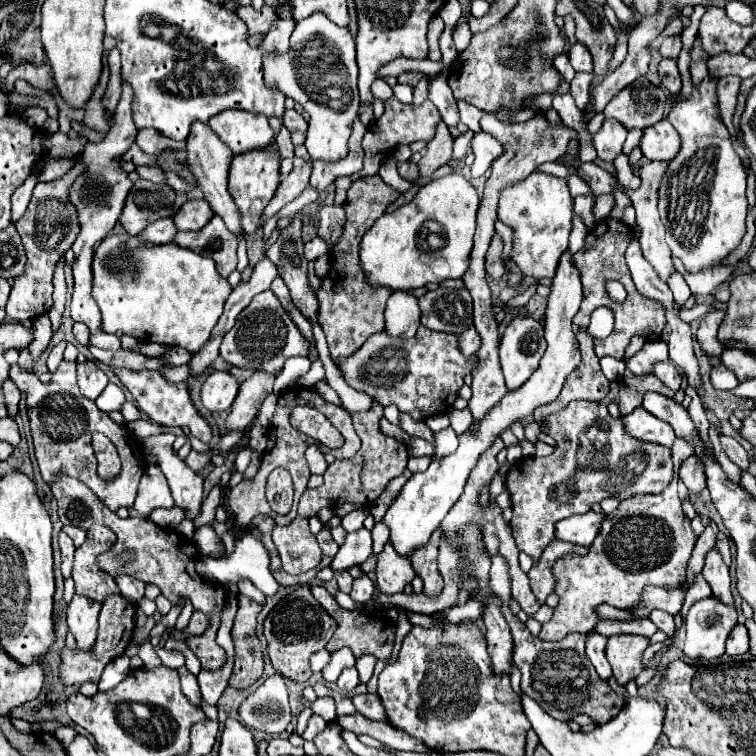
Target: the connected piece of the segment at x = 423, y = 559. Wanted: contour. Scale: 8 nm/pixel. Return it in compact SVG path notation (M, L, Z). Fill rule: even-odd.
M437 528L437 532L433 532L433 536L429 538L429 544L425 544L425 548L417 548L417 552L413 552L413 556L411 556L415 572L425 582L423 592L429 596L437 596L443 588L443 580L437 570L439 542L441 542L441 528Z

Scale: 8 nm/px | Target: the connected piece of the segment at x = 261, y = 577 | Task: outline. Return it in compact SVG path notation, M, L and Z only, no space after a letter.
M243 530L235 536L235 548L229 556L221 556L221 558L211 558L211 556L201 556L201 560L197 562L197 572L203 574L205 578L209 578L211 582L219 582L219 584L227 584L227 582L241 582L241 580L249 580L253 582L265 596L273 596L279 592L279 582L273 578L271 568L269 568L269 552L263 546L263 542L259 538L255 538L249 530Z

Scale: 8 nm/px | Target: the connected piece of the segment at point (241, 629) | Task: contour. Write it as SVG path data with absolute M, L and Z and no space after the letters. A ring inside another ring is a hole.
M239 594L239 610L231 632L235 644L235 666L229 678L229 686L237 690L249 688L263 674L263 652L259 638L255 634L259 612L261 604Z

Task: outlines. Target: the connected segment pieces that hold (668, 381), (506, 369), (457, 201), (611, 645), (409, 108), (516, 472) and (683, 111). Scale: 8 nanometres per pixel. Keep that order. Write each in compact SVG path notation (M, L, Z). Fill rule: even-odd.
M661 362L661 364L657 364L655 366L655 370L653 370L653 374L665 384L665 386L669 386L671 390L679 390L681 388L681 374L679 374L679 370L671 364L671 362Z
M525 314L515 316L501 338L501 368L507 390L517 390L537 370L545 352L543 324Z
M457 174L431 180L415 198L399 210L383 214L361 240L359 264L363 276L371 286L387 286L391 290L415 290L431 282L439 284L449 278L461 278L469 268L469 254L473 248L475 218L479 198L471 182ZM439 232L443 238L441 248L431 248L427 236Z
M619 634L611 636L607 642L607 660L613 666L613 676L619 684L627 684L629 680L637 678L643 670L641 656L649 646L649 638L633 636L633 634Z
M397 98L389 100L389 102L385 104L383 116L381 116L379 120L375 120L375 122L369 126L369 130L367 130L367 134L365 134L365 138L363 138L365 160L363 160L361 172L357 172L357 174L353 174L353 176L341 176L341 178L335 180L335 204L341 206L341 204L345 202L345 192L347 192L347 188L349 188L357 178L377 174L377 172L379 172L379 166L383 164L383 160L385 160L397 146L401 146L401 144L413 144L413 142L417 142L417 140L425 140L425 142L433 140L433 136L435 136L435 126L437 126L439 120L441 120L441 116L439 116L439 112L437 112L437 106L435 106L431 100L425 100L421 106L403 104L403 102L399 102Z
M575 400L573 404L567 404L561 412L551 414L545 420L543 426L549 436L557 440L557 448L547 458L521 458L515 462L507 474L507 490L513 498L513 518L511 518L511 530L513 540L517 548L525 554L529 554L533 560L539 560L541 552L555 540L555 522L569 518L573 514L587 512L593 504L601 502L603 498L631 498L633 494L659 494L667 488L667 484L673 478L673 464L671 464L671 452L665 446L639 442L631 438L621 418L611 418L607 412L607 406L601 402L587 402L587 400Z
M707 74L697 86L693 86L693 92L689 98L675 104L675 108L669 112L667 120L673 124L673 128L681 136L681 150L679 154L669 162L669 168L665 176L661 178L659 188L659 214L661 222L665 226L665 240L673 252L675 258L679 258L687 272L699 274L711 268L717 268L723 264L723 260L741 244L741 238L745 236L745 218L747 218L747 198L745 198L745 184L747 174L741 164L739 154L735 152L731 144L731 134L721 122L719 114L719 102L717 102L717 76Z

